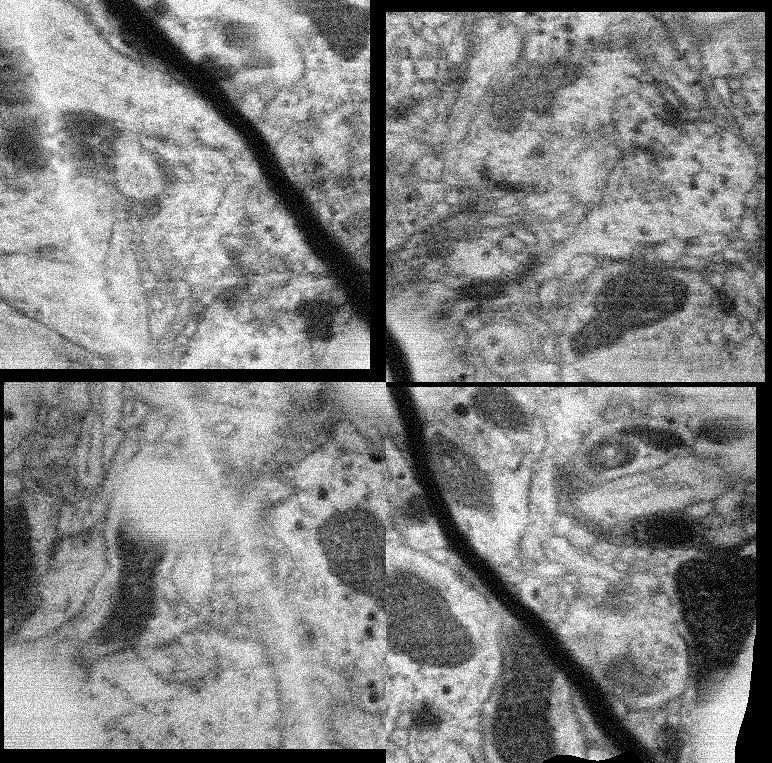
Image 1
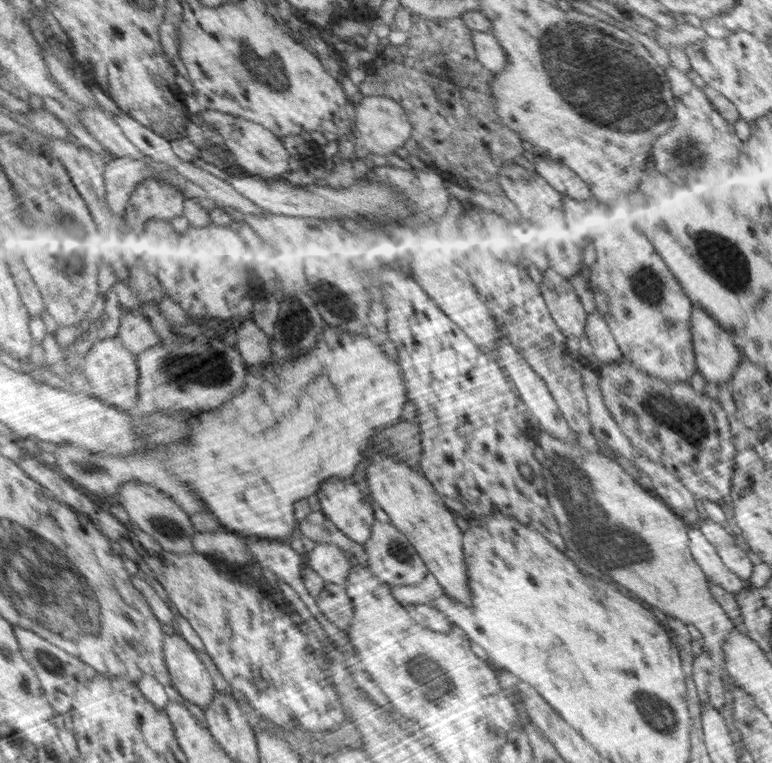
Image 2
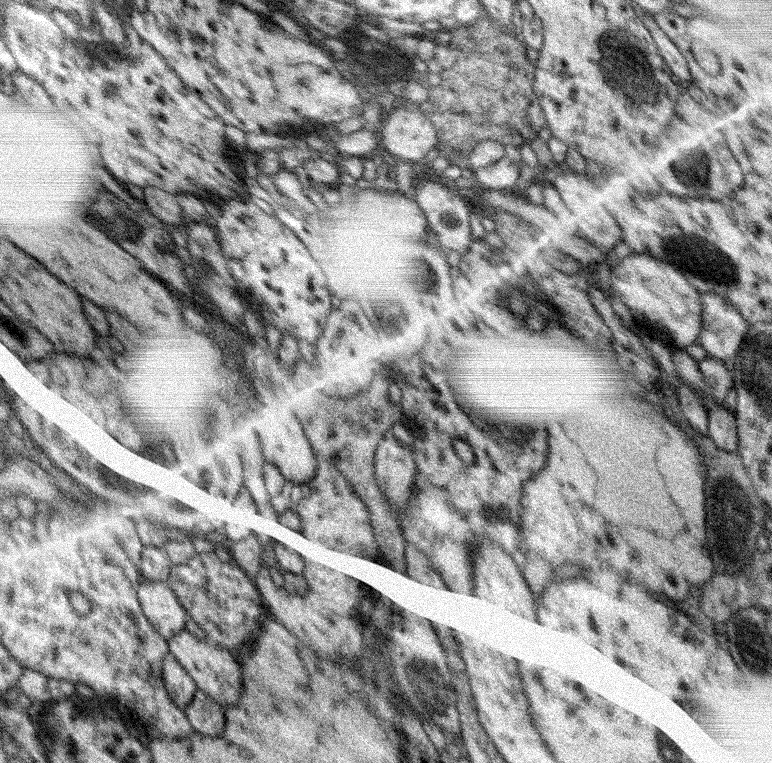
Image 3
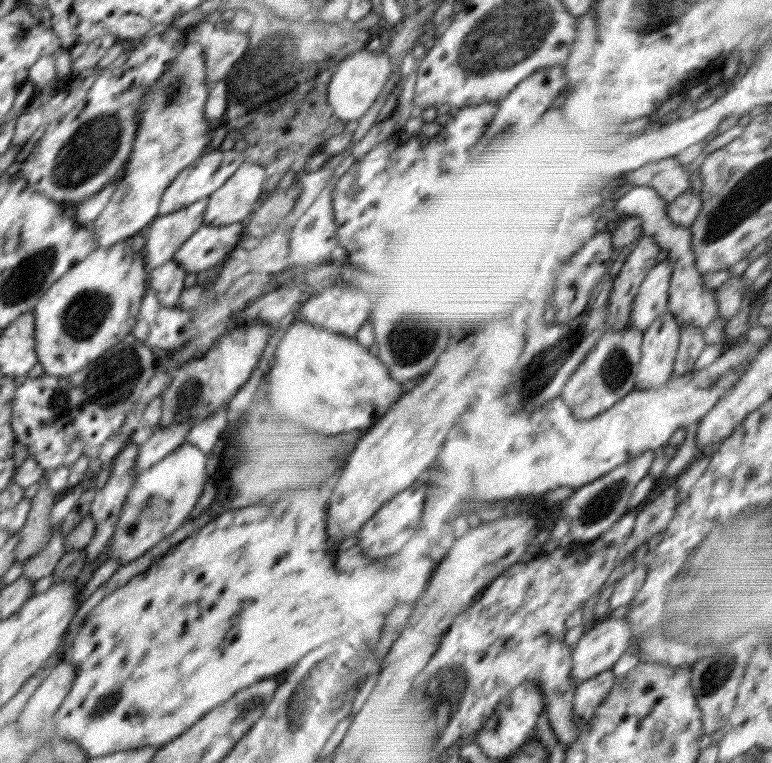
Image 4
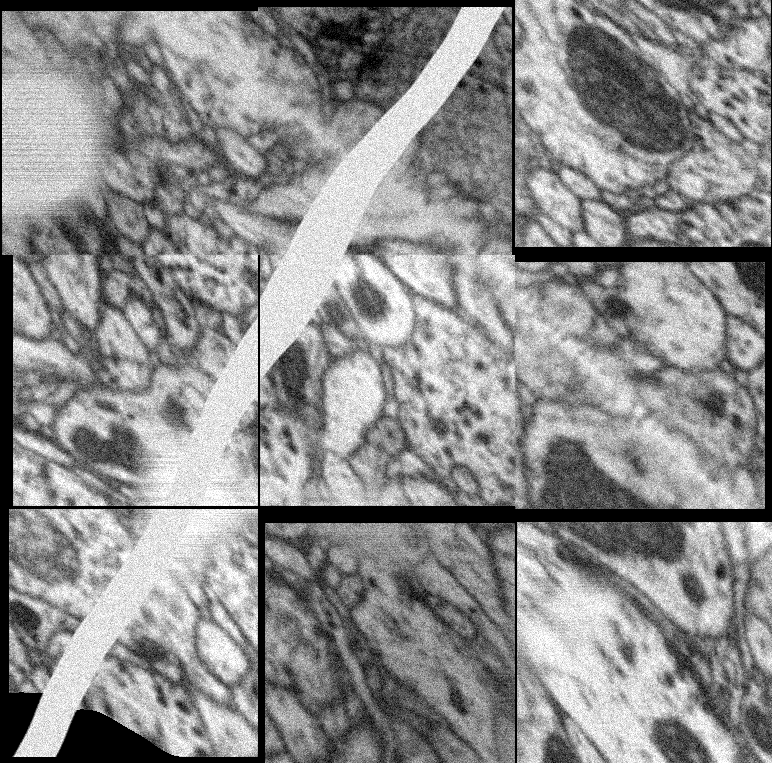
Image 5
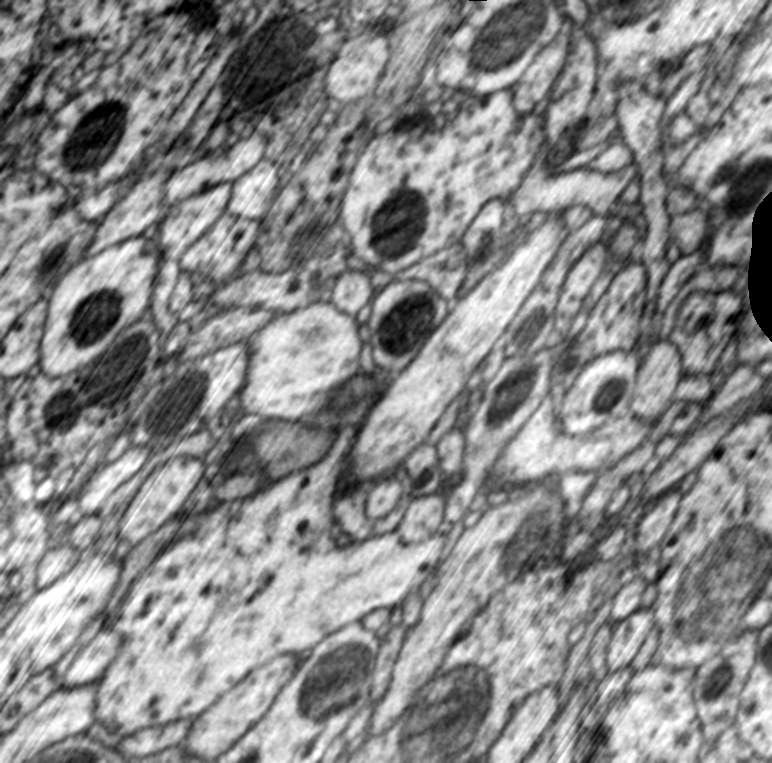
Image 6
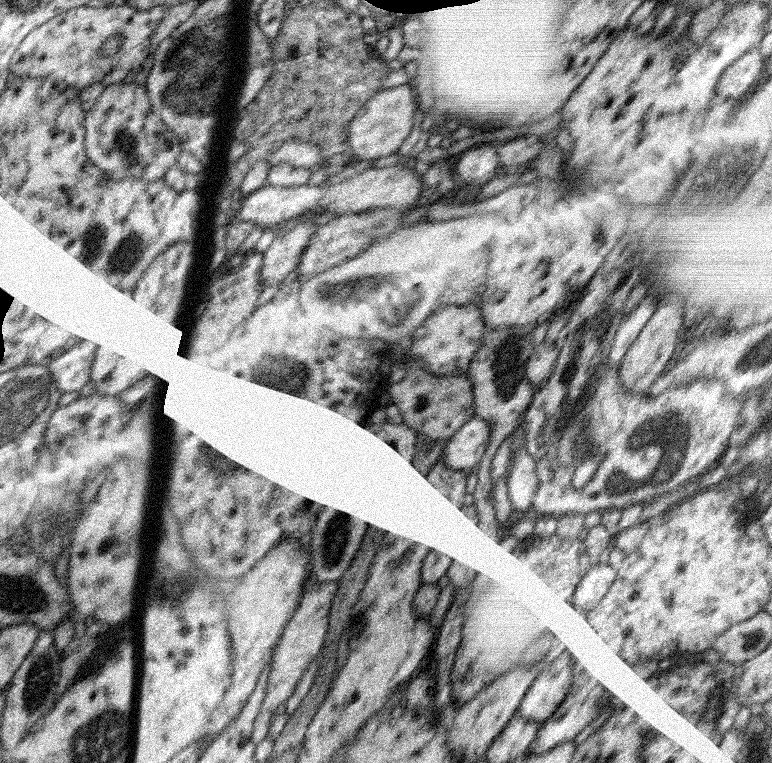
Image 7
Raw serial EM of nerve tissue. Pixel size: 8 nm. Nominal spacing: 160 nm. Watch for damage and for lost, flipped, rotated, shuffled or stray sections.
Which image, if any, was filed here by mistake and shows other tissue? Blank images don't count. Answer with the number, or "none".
1

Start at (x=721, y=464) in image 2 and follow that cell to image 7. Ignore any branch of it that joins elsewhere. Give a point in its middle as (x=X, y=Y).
(x=82, y=429)

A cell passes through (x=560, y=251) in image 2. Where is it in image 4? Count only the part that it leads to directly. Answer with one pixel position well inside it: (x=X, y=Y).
(x=168, y=280)

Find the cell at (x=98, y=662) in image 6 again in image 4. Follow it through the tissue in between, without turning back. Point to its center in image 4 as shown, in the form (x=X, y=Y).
(x=52, y=692)

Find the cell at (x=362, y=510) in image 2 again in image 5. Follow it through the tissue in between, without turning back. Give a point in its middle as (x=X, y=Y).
(x=342, y=483)

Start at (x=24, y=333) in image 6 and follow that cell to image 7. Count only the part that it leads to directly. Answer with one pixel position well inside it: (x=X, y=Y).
(x=72, y=369)

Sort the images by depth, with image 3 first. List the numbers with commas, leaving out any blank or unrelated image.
3, 7, 5, 2, 4, 6

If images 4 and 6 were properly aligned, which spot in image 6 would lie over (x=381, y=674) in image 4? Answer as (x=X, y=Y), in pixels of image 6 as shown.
(x=390, y=681)

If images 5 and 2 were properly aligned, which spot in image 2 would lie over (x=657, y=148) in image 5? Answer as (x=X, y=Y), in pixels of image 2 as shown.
(x=636, y=130)

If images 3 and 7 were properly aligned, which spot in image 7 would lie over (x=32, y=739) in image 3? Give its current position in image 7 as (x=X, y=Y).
(x=726, y=702)

